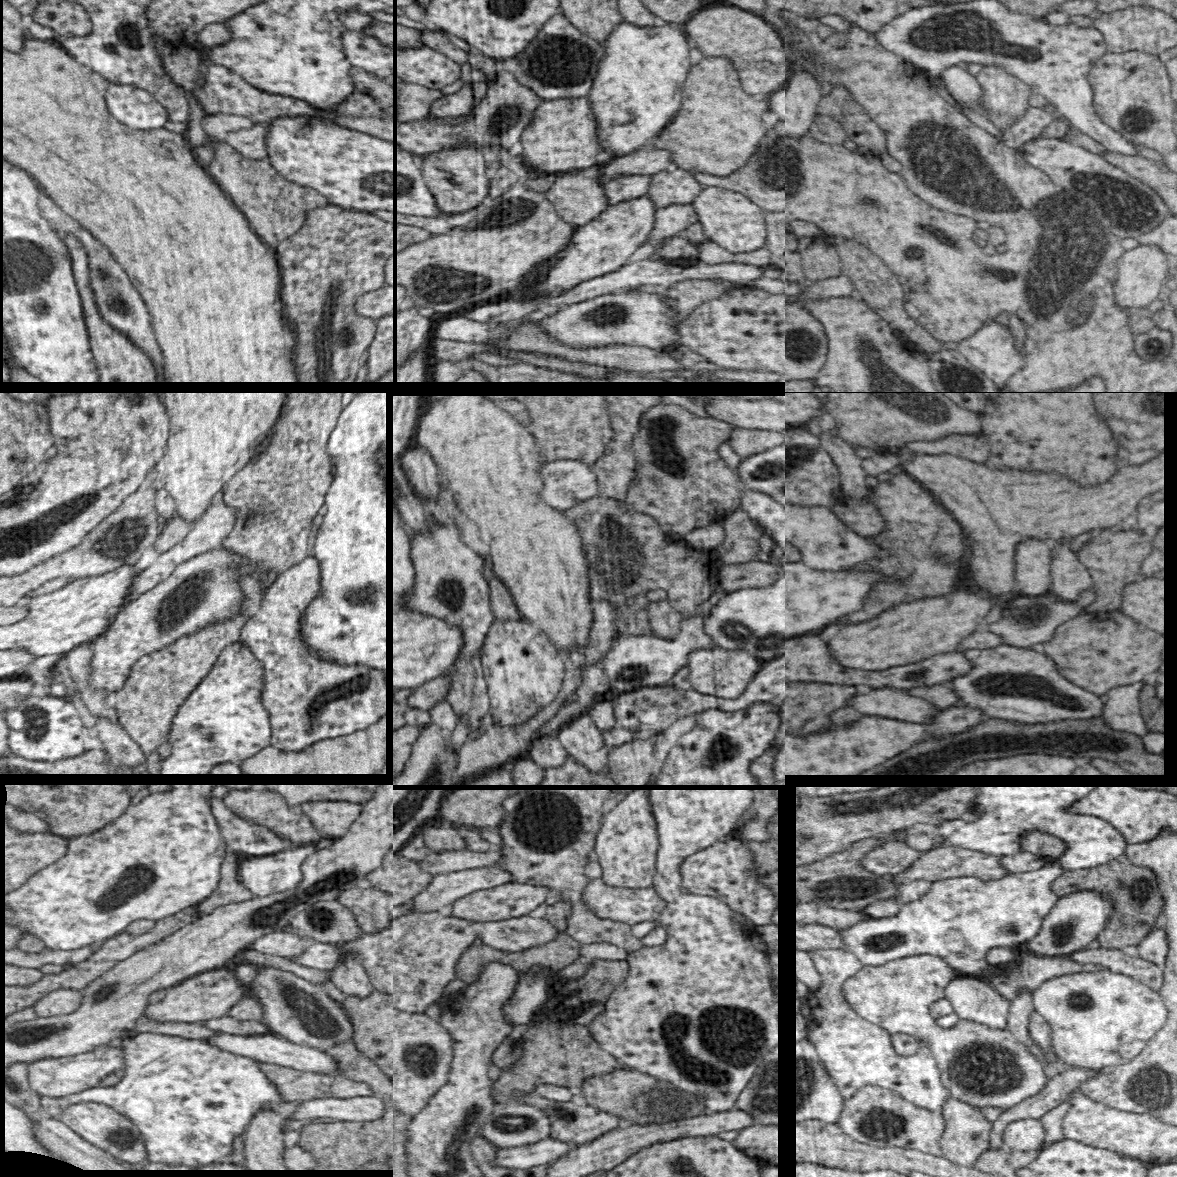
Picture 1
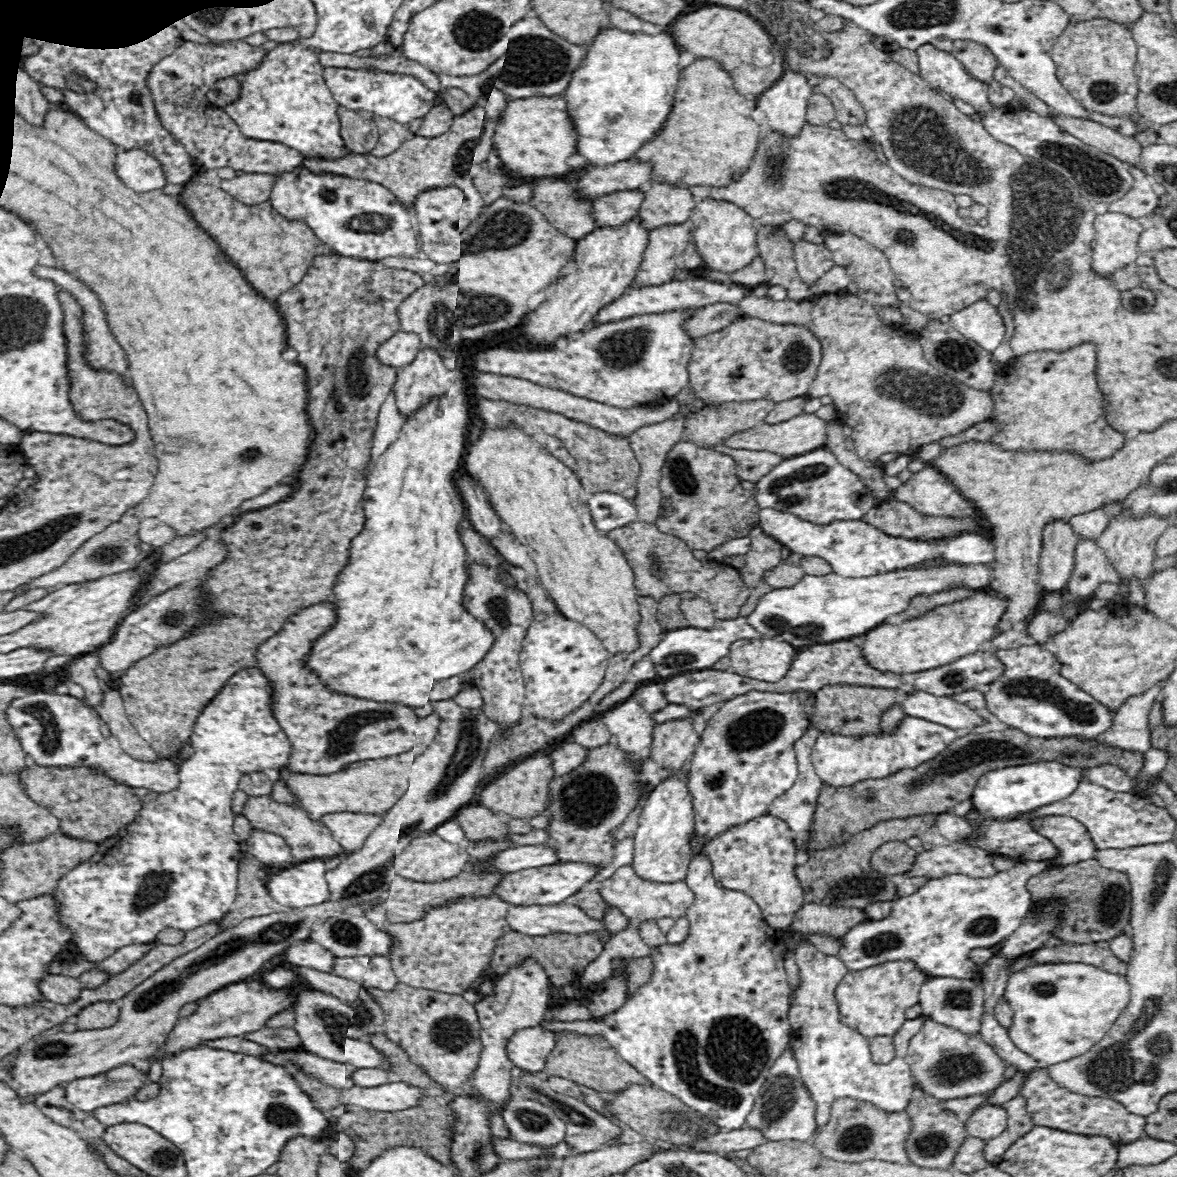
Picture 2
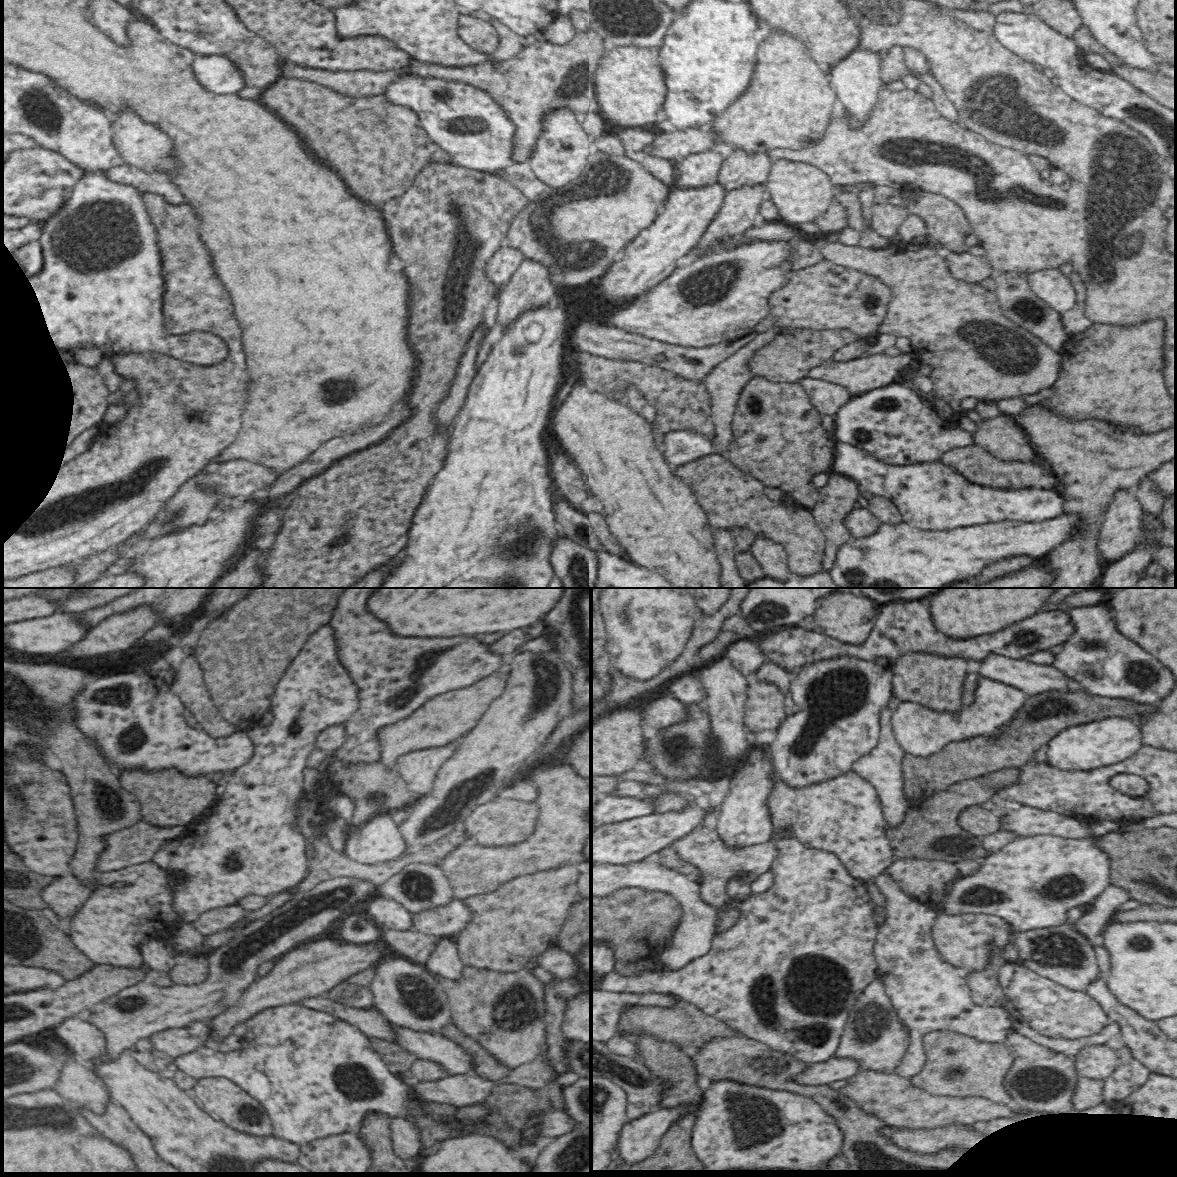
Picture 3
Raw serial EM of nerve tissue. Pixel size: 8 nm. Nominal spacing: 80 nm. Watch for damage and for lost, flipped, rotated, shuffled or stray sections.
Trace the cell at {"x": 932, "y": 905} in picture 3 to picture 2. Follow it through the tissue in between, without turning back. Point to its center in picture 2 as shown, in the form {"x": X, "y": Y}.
{"x": 836, "y": 921}

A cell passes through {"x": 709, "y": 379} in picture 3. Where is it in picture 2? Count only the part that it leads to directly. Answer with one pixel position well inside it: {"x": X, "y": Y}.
{"x": 651, "y": 446}

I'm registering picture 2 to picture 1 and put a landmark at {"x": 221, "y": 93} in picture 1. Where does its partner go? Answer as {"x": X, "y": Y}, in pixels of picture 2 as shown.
{"x": 221, "y": 147}

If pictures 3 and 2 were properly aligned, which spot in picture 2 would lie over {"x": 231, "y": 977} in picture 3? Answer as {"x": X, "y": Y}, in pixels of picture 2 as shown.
{"x": 149, "y": 1020}

